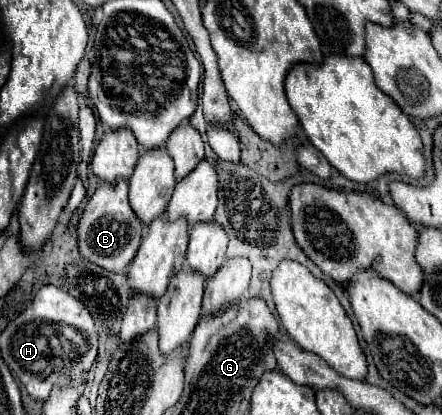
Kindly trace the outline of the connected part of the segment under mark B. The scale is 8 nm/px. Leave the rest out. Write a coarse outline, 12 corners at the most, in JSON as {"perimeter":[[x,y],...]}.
{"perimeter":[[100,183],[80,213],[82,259],[124,271],[144,227],[128,183]]}

